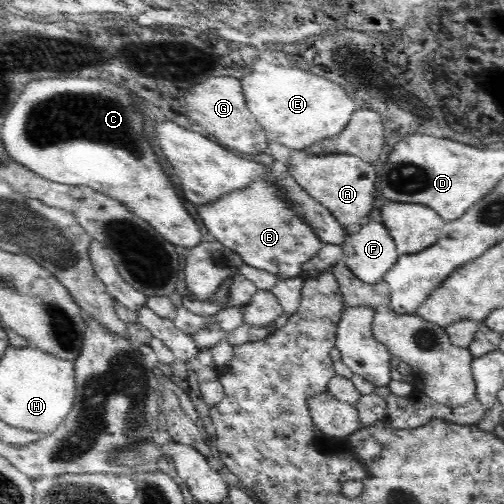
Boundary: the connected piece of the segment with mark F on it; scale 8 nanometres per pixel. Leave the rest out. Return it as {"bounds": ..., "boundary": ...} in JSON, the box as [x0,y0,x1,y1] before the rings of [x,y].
{"bounds":[341,221,399,284],"boundary":[[[369,221],[349,233],[341,245],[347,267],[368,284],[382,281],[399,257],[395,240],[382,222]]]}

